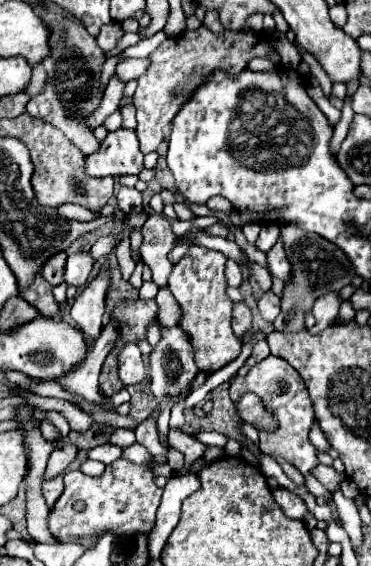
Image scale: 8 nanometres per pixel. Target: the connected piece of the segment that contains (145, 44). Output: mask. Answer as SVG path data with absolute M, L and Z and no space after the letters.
M164 30L159 31L154 36L148 39L142 39L136 45L131 46L123 51L122 60L125 58L147 58L153 51L155 51L160 43L167 38Z

